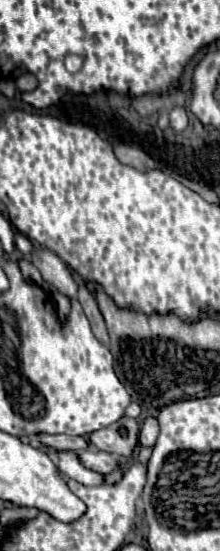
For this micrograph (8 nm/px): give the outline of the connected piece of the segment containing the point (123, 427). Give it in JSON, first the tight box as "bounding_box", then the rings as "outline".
{"bounding_box":[89,416,139,458],"outline":[[[123,416],[117,424],[93,432],[89,440],[103,452],[129,458],[137,446],[137,432],[139,432],[139,422],[135,418]]]}

